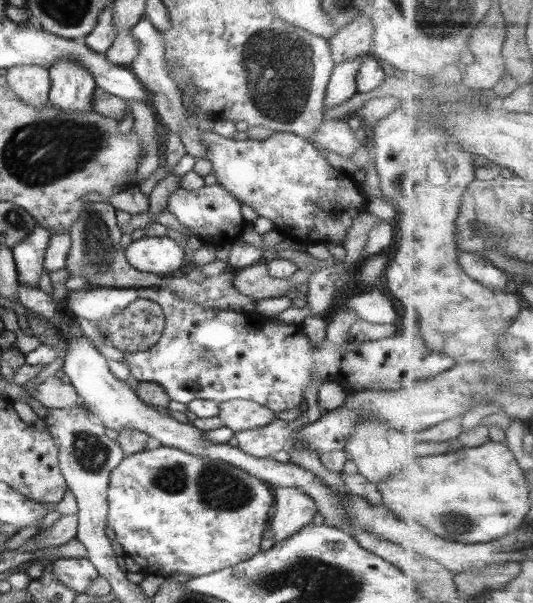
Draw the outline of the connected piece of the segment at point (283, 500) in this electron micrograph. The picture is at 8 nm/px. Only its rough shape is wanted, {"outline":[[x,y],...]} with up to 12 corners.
{"outline":[[273,488],[273,541],[313,523],[315,500],[299,488]]}

